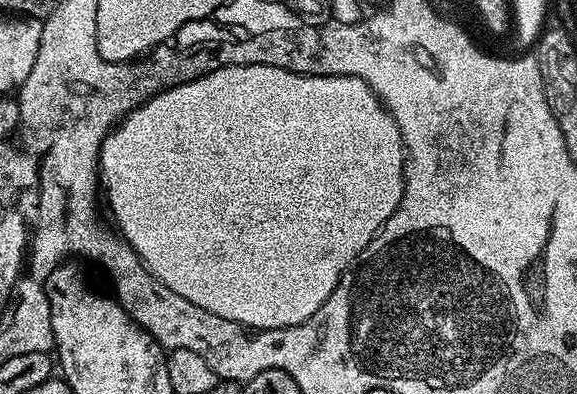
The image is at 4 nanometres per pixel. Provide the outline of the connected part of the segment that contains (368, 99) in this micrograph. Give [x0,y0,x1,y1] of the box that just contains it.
[103,66,405,332]

